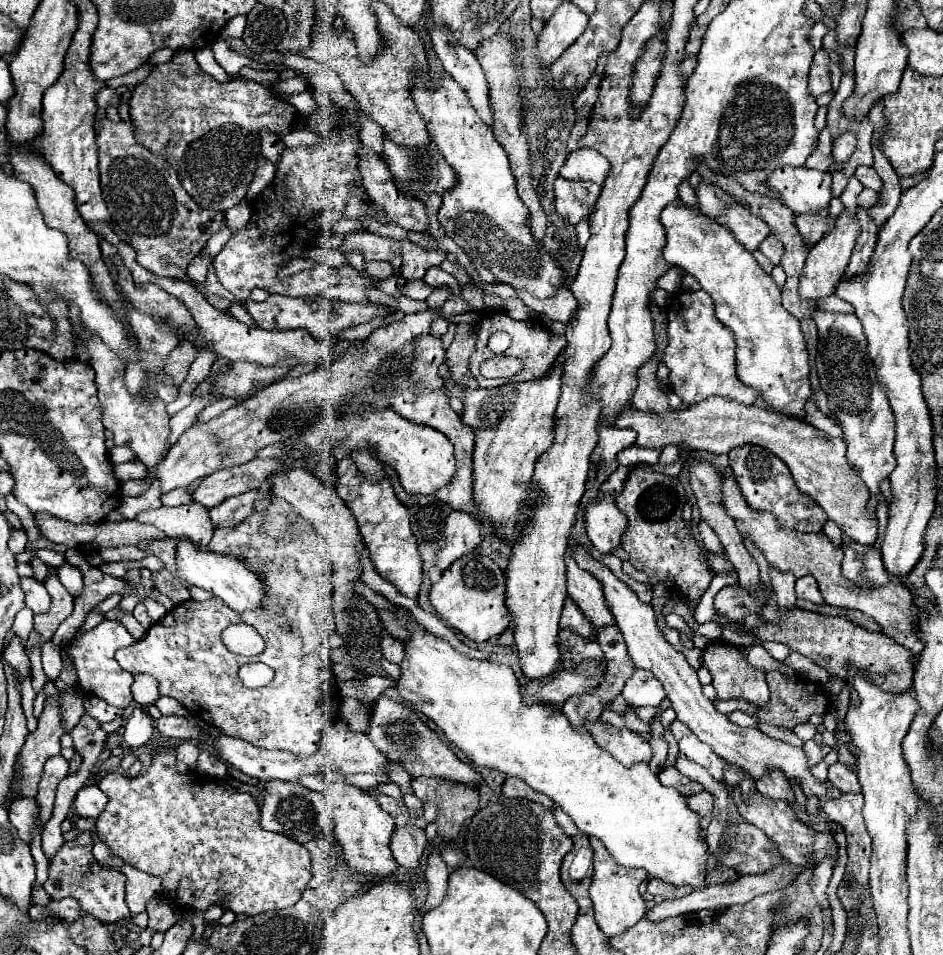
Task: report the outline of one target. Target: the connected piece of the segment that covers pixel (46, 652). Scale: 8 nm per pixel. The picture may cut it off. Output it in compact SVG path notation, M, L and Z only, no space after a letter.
M48 641L42 646L41 660L43 669L51 681L56 680L63 669L60 654L61 649L53 644L52 641Z

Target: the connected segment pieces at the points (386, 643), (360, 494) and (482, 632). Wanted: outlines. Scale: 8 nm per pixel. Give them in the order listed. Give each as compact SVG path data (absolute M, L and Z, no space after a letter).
M384 634L380 638L380 650L382 650L382 656L388 660L388 662L394 662L398 664L402 658L404 658L404 648L400 644L400 640L394 640L392 636Z
M346 456L336 462L336 492L352 510L376 570L402 594L416 600L418 588L422 584L422 560L416 548L414 534L410 530L410 514L404 508L404 504L396 498L388 476L384 476L378 482L372 482L364 478L364 474L356 468L352 458Z
M472 552L464 558L458 558L442 574L440 582L432 584L430 604L456 632L464 634L474 642L486 642L492 636L500 636L512 620L504 604L504 588L504 572L488 556Z

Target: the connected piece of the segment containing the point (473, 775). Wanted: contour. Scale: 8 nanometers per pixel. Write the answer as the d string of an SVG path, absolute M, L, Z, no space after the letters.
M380 696L372 706L368 738L372 738L374 746L382 754L386 754L386 758L398 762L414 778L440 776L440 778L448 778L448 780L470 784L470 786L476 786L482 780L480 772L476 772L472 766L462 762L446 744L442 744L442 740L436 736L436 732L430 730L414 710L410 710L408 706L394 702L386 696Z

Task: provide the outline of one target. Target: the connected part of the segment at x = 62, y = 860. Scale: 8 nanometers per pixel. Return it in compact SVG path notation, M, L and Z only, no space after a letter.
M88 832L80 834L72 842L64 842L60 852L50 862L50 878L44 884L44 890L52 900L62 898L76 898L80 902L80 908L98 918L102 924L118 924L120 920L130 916L130 910L126 906L124 894L126 894L126 876L116 868L104 868L94 862L92 856L92 838Z

